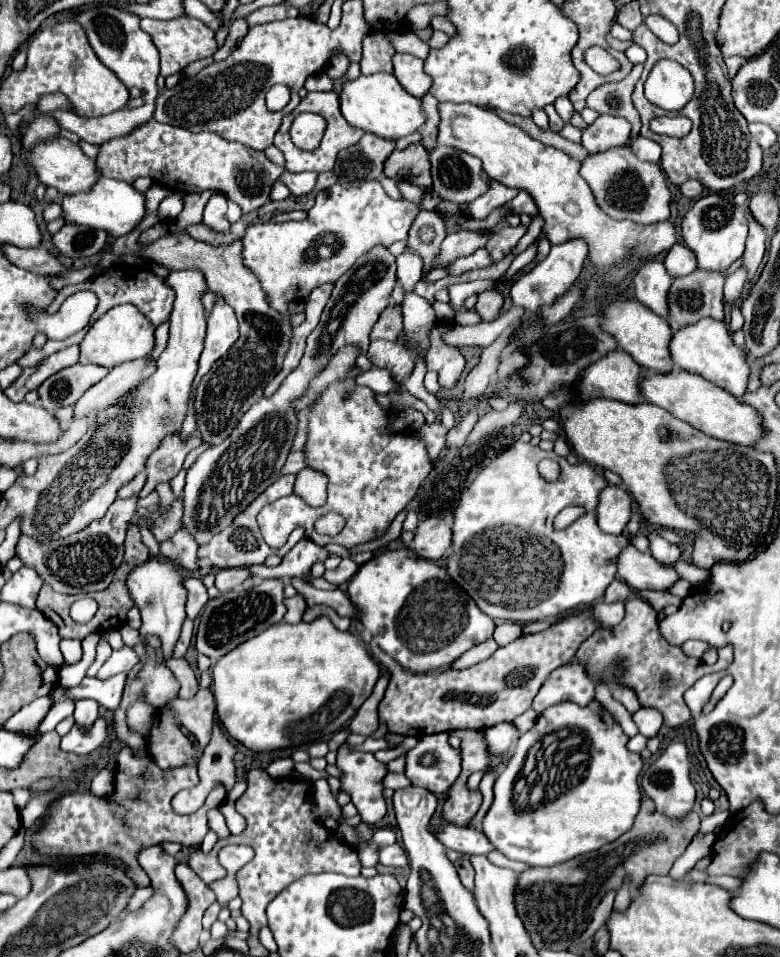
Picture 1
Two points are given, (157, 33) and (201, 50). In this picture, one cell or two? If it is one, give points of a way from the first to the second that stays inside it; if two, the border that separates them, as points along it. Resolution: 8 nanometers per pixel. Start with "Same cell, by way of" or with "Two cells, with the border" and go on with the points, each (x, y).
Same cell, by way of (170, 40), (189, 43)

